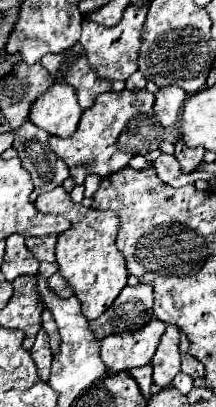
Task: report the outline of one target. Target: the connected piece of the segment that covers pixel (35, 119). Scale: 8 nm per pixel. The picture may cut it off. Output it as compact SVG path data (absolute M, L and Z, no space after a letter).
M55 84L33 102L29 120L53 136L67 138L77 130L81 114L75 88Z

